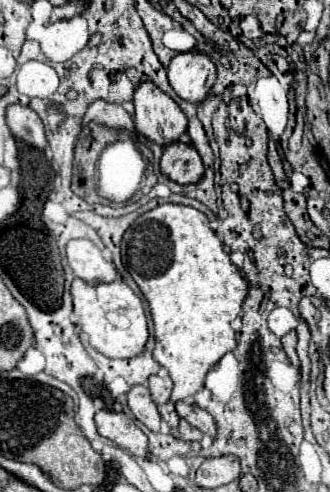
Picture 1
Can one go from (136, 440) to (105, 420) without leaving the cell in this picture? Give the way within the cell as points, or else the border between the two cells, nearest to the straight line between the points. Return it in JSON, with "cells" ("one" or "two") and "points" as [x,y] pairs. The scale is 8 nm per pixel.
{"cells":"one","points":[[124,438]]}

